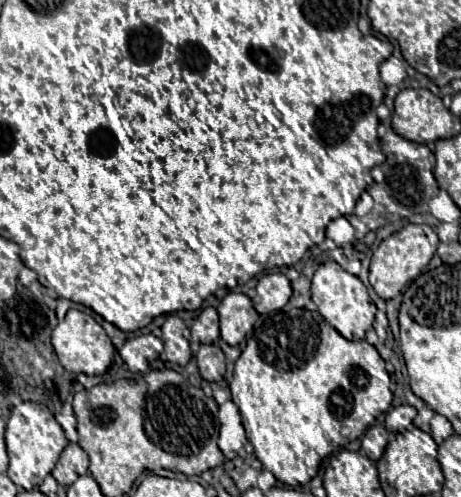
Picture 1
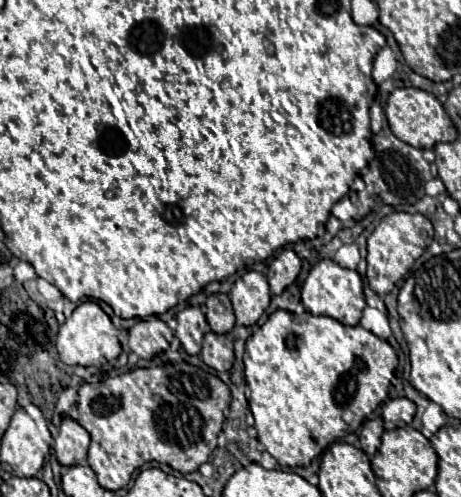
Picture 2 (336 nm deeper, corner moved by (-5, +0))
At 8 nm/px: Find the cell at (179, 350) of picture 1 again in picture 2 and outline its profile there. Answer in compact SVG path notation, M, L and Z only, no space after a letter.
M188 306L176 314L176 320L178 320L176 336L182 342L182 348L190 356L200 354L201 342L204 334L208 332L206 317L202 314L201 309L199 307Z

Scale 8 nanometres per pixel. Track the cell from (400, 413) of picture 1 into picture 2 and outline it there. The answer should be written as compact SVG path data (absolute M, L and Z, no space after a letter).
M394 398L388 400L382 408L382 418L384 418L384 428L392 430L392 428L406 428L408 424L412 424L416 412L416 404L408 398Z

